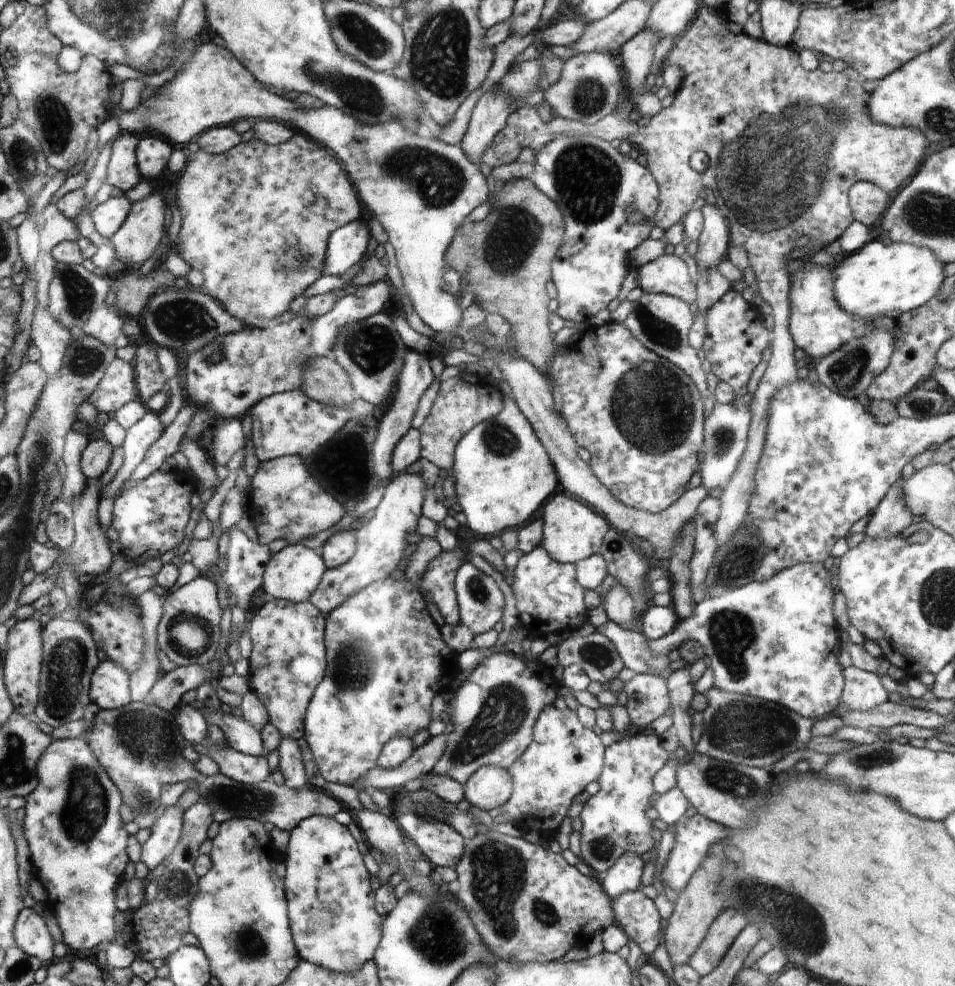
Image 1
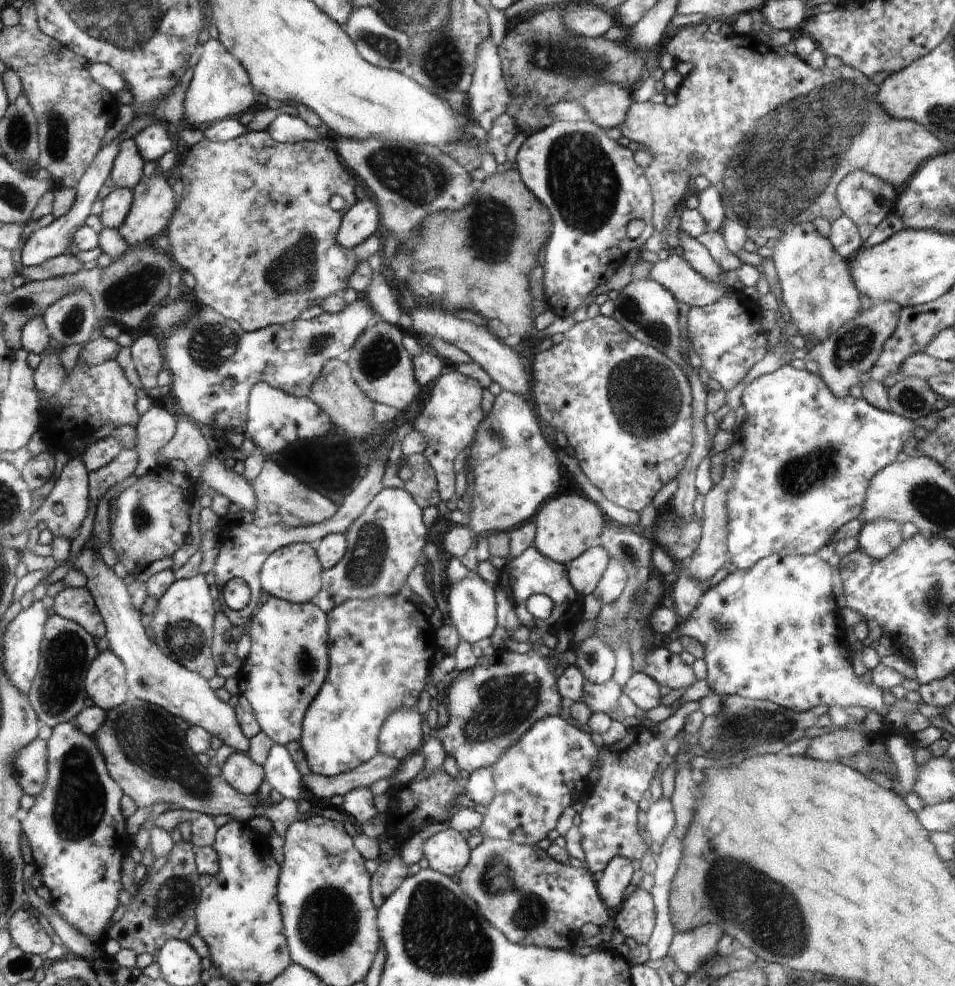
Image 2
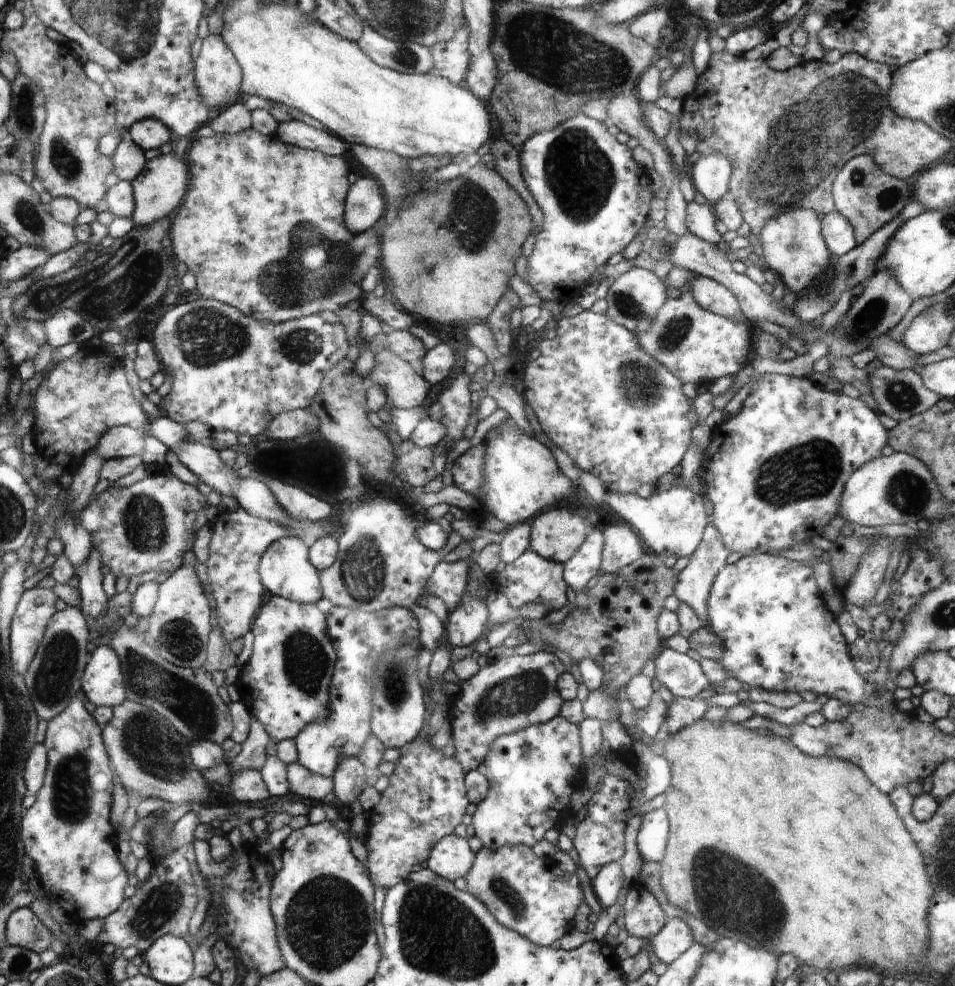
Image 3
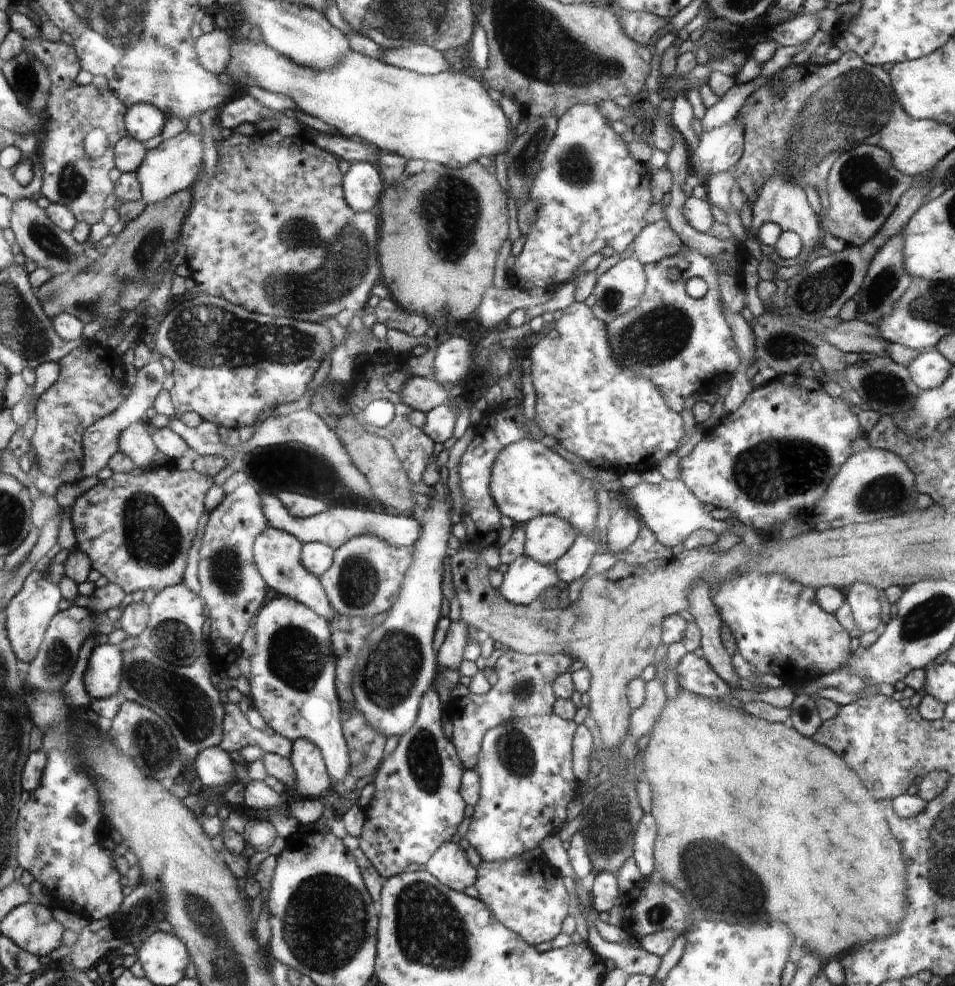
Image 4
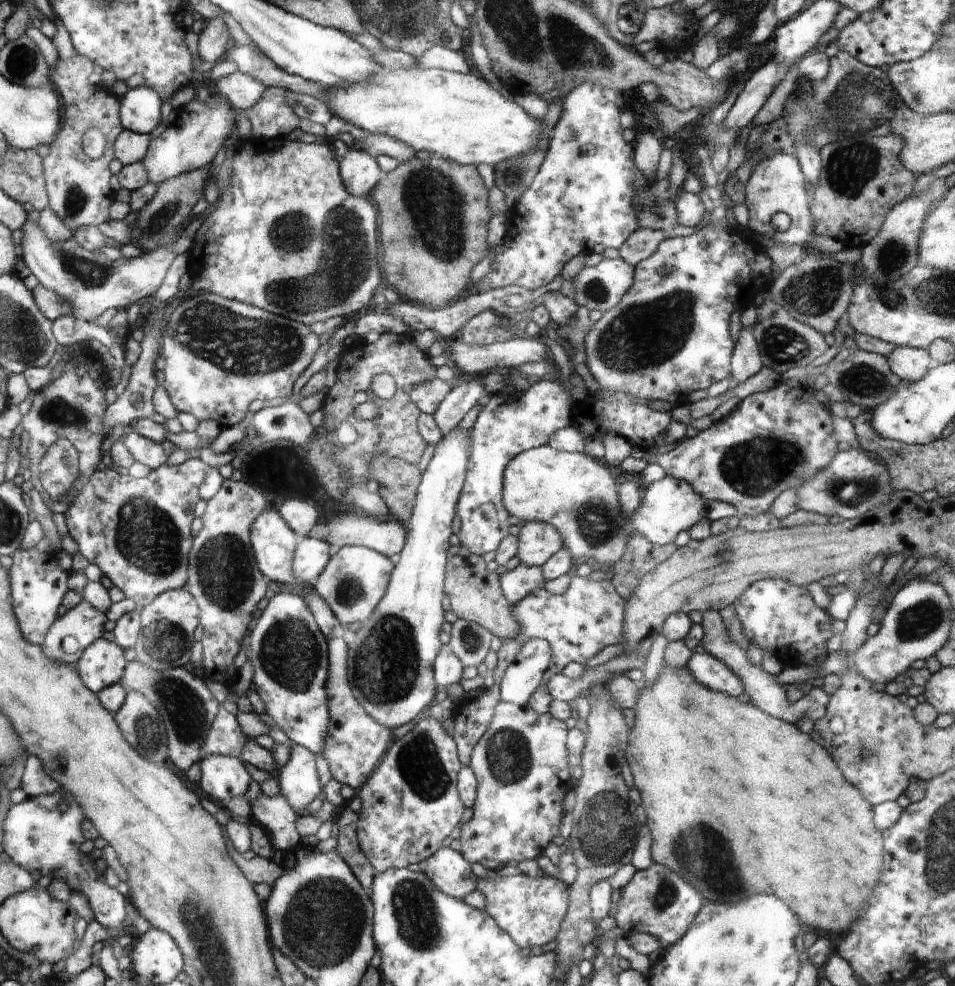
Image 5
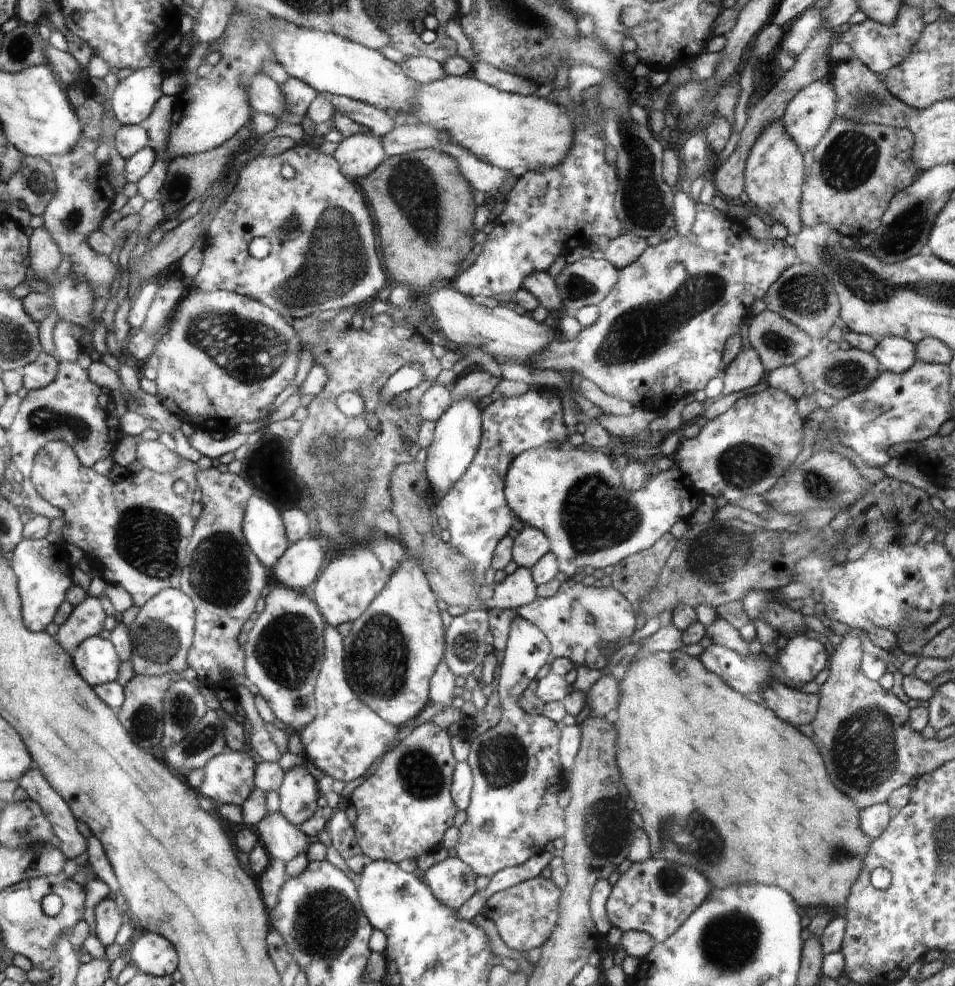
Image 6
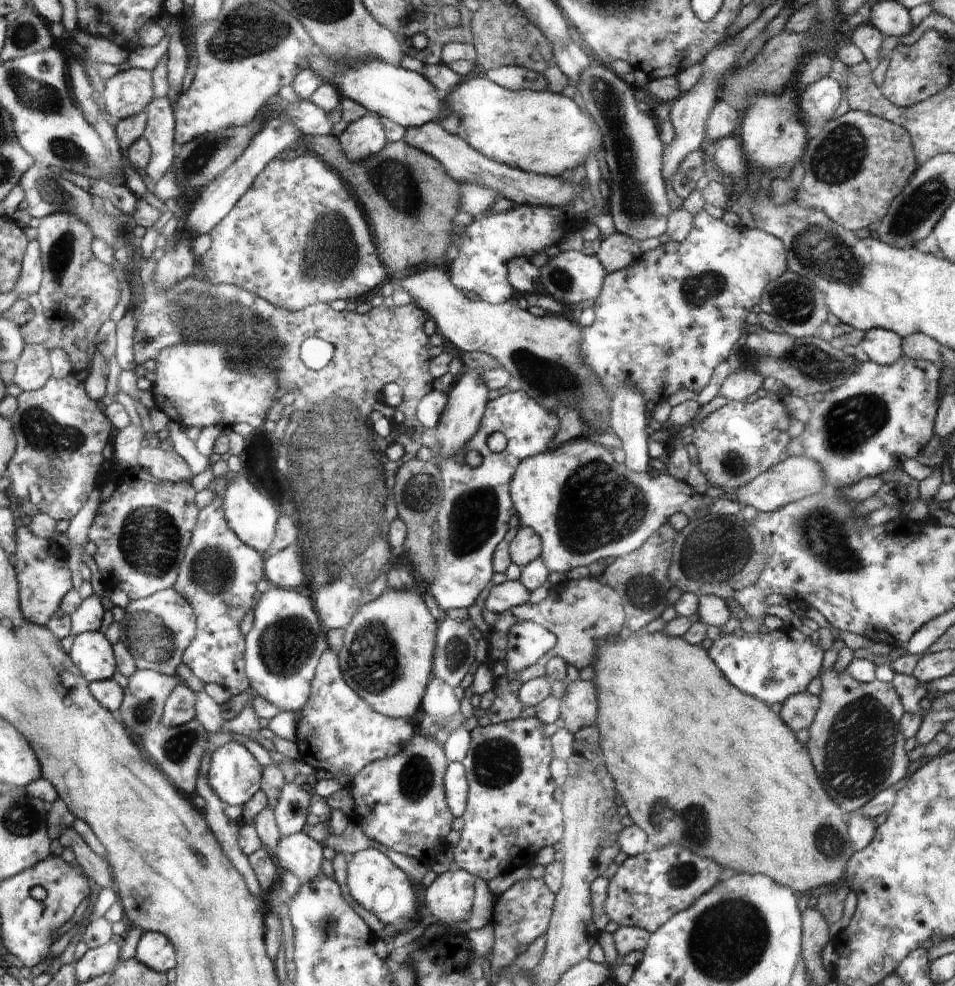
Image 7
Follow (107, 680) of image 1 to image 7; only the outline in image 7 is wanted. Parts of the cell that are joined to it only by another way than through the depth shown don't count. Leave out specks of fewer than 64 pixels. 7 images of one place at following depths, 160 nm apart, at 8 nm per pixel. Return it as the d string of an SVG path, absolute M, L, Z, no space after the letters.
M102 630L76 635L69 654L84 678L92 678L92 682L108 680L116 672L118 663Z

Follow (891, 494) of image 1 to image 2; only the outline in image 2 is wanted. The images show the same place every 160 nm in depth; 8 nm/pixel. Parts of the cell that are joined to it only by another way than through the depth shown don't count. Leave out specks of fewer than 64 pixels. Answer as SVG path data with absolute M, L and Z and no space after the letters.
M892 519L864 522L857 536L859 548L874 560L880 560L901 545L901 527Z

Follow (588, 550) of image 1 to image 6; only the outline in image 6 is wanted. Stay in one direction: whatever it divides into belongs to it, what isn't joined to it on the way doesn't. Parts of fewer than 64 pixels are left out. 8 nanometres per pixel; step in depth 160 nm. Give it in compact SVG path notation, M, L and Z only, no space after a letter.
M527 525L516 536L515 562L519 567L531 569L550 550L551 541L544 531Z

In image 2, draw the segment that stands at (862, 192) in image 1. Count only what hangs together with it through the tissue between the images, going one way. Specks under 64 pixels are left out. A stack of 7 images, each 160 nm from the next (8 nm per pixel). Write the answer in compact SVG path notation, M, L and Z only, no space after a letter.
M861 170L847 174L837 186L836 196L843 214L856 224L864 241L893 212L896 200L890 183Z

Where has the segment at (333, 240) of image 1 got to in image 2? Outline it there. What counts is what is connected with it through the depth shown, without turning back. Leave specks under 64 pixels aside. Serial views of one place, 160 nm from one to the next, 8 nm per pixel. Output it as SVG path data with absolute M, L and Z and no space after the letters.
M371 198L361 200L344 214L344 224L340 226L337 236L338 243L351 251L369 236L380 234L380 224L377 202Z

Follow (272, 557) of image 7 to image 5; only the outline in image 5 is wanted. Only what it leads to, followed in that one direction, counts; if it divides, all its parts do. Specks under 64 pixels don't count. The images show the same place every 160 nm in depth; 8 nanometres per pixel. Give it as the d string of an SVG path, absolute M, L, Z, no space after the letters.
M304 536L295 550L294 571L296 578L314 584L319 574L327 568L333 549L330 543Z

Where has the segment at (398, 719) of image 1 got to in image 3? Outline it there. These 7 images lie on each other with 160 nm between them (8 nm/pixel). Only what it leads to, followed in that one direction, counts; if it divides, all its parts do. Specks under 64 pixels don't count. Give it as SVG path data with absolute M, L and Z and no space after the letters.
M332 607L327 612L327 627L337 661L330 684L327 717L302 729L294 739L298 763L312 774L330 778L344 759L356 757L372 736L372 676L376 674L380 656L404 645L419 642L419 624L411 610L390 607L376 612Z

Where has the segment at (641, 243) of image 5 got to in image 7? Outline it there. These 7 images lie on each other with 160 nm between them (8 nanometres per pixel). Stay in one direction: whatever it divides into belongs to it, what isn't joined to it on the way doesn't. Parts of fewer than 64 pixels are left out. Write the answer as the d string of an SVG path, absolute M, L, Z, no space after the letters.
M615 233L601 241L594 255L606 268L607 273L628 268L643 255L640 244L624 234Z

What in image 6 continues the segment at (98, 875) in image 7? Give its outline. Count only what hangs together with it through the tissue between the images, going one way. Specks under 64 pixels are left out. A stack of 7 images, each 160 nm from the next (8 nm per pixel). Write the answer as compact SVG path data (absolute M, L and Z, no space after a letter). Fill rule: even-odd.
M32 770L24 782L20 780L22 787L30 799L35 800L42 807L47 818L52 822L52 830L55 836L62 842L62 852L72 858L86 850L86 840L76 828L76 820L68 808L68 804L58 796L58 792L44 780L40 770ZM72 840L74 840L74 852L72 852Z

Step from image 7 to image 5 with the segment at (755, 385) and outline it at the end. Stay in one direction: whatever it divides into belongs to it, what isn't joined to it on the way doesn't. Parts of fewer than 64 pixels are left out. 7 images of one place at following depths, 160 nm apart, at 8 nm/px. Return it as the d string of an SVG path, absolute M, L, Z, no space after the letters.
M742 327L736 335L735 354L732 357L732 376L744 382L763 367L751 327Z

